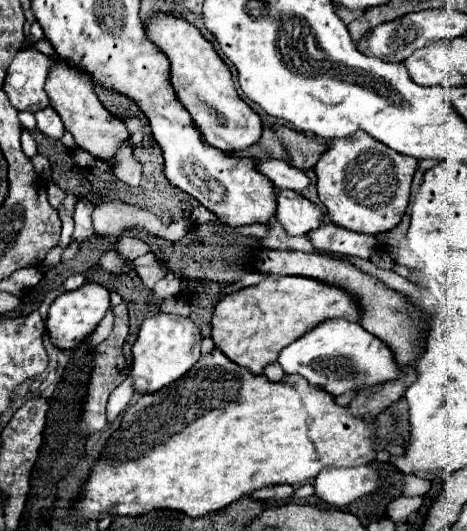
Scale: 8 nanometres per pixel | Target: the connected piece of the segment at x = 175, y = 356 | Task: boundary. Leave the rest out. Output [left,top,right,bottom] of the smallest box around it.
[132,312,200,394]

